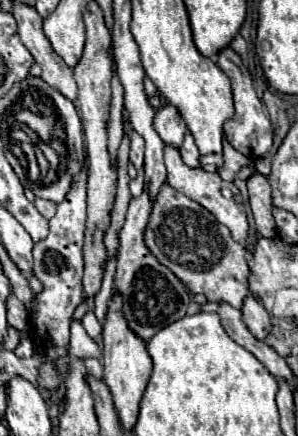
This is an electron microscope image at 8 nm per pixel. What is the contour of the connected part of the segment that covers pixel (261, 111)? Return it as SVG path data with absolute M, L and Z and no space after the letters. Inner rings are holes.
M227 47L219 53L219 61L217 65L225 71L225 75L231 79L231 87L233 87L233 99L235 99L235 117L229 119L225 123L225 137L227 141L239 151L243 153L245 157L249 159L257 159L257 157L263 157L271 145L273 145L273 125L271 125L271 119L269 119L269 113L263 105L263 101L257 97L255 89L253 89L253 81L251 81L251 75L249 71L243 67L239 55Z

